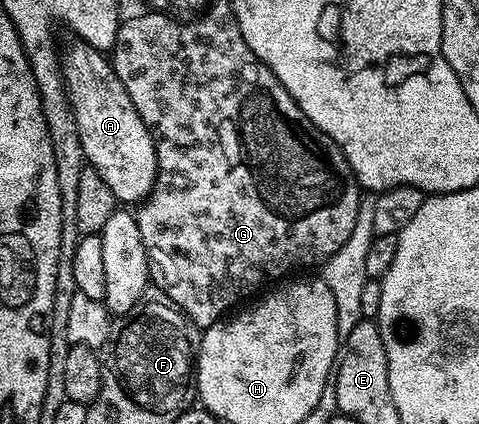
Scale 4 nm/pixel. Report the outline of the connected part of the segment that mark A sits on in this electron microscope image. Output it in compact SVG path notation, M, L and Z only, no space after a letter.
M72 42L68 49L63 49L62 71L85 161L102 174L106 186L114 190L117 202L124 206L139 205L148 199L156 181L156 144L146 122L134 110L126 86L122 86L112 69L111 59L99 48Z

